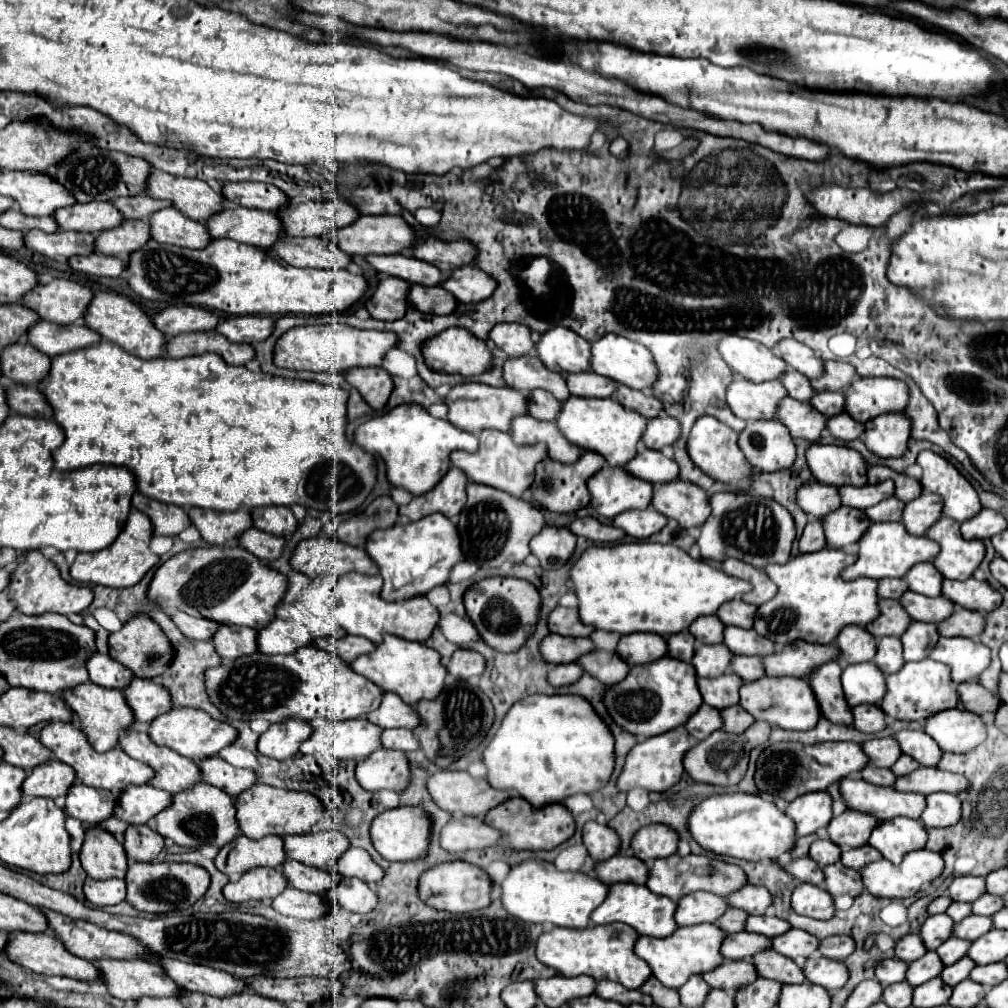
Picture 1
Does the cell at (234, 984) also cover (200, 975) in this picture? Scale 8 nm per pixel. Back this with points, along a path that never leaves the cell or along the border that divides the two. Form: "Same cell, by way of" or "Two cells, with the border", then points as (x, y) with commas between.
Same cell, by way of (207, 976)

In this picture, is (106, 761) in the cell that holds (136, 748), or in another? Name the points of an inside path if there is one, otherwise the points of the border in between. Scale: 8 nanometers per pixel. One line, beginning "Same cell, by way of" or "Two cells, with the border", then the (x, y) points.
Two cells, with the border (118, 745), (131, 758), (140, 760), (153, 769), (154, 776), (148, 784)

